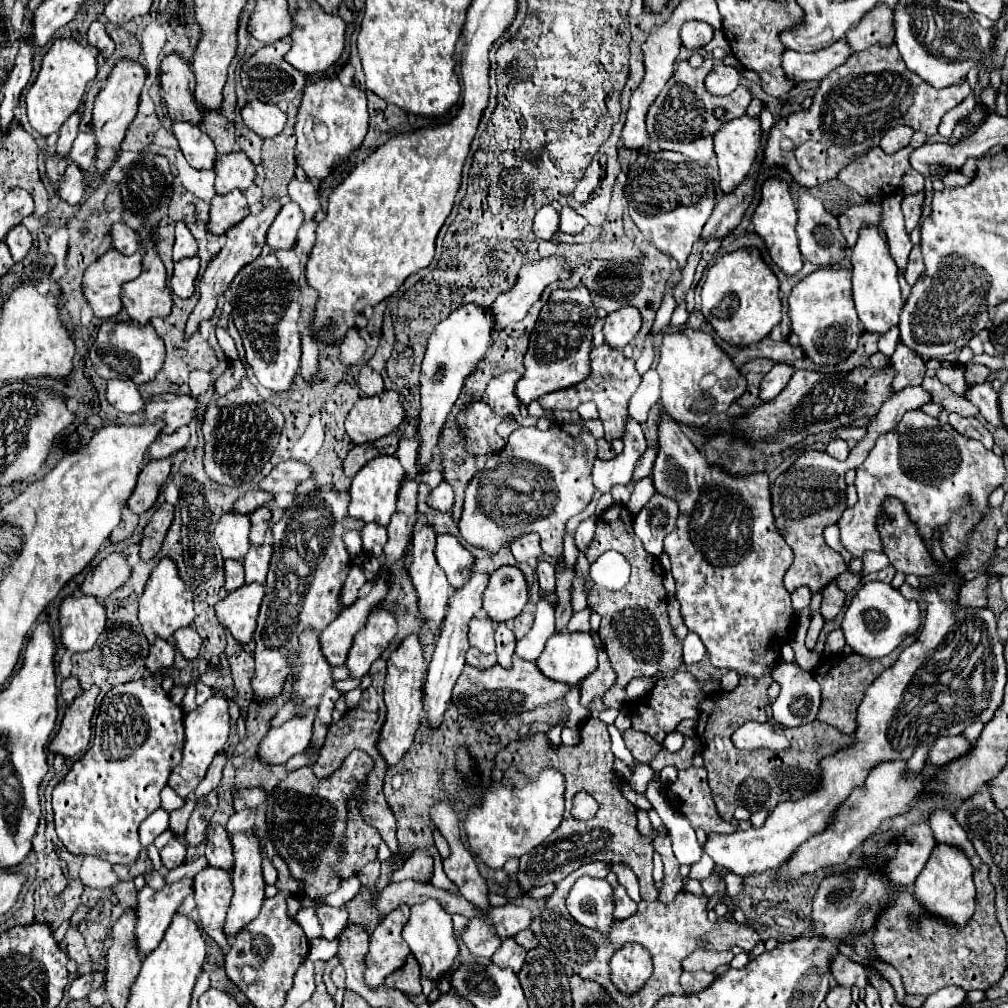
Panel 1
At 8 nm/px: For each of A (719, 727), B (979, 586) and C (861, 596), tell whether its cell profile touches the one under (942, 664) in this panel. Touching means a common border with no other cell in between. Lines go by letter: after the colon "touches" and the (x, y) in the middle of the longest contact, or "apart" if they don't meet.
A: touches (820, 776)
B: touches (966, 607)
C: touches (906, 597)

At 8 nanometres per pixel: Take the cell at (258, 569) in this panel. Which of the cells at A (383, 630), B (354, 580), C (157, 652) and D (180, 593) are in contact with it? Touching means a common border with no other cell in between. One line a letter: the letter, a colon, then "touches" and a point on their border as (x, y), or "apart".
A: apart
B: apart
C: apart
D: apart

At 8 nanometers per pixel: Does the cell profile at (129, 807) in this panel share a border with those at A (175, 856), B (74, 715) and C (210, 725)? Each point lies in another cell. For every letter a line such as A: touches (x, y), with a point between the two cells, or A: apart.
A: apart
B: touches (91, 739)
C: touches (181, 749)

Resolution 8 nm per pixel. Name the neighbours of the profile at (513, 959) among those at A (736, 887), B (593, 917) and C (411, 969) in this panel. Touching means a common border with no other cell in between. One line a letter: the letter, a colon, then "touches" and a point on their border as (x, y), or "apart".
A: apart
B: apart
C: apart

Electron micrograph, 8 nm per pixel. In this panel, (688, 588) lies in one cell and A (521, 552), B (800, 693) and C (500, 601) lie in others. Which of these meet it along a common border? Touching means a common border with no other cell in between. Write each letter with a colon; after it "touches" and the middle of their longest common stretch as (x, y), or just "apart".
A: apart
B: touches (775, 666)
C: apart

